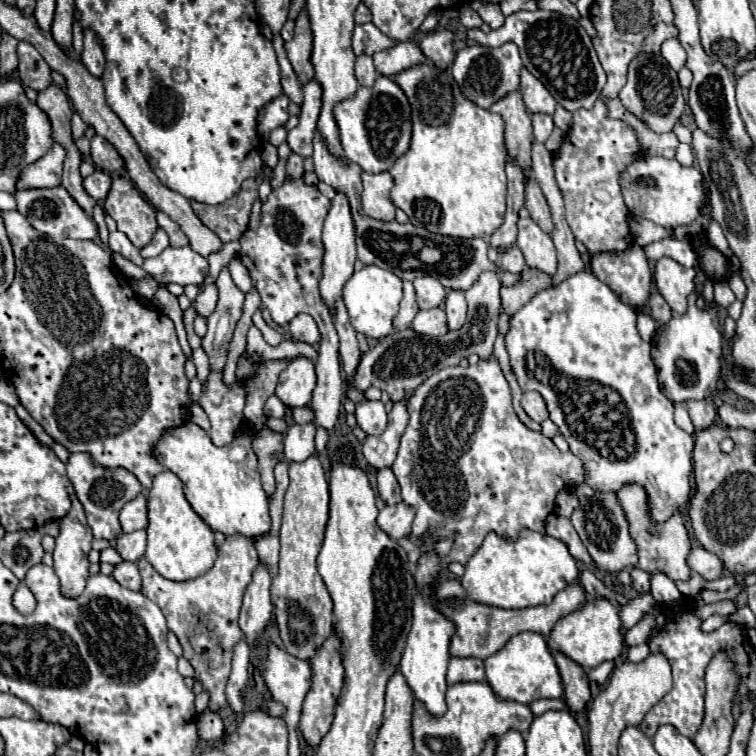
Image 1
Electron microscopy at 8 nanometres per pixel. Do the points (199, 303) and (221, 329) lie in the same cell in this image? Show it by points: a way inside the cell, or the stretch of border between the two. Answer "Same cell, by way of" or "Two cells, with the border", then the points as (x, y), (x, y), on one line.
Two cells, with the border (207, 319), (214, 313), (214, 310), (216, 309), (218, 303), (219, 292), (218, 287), (215, 283)

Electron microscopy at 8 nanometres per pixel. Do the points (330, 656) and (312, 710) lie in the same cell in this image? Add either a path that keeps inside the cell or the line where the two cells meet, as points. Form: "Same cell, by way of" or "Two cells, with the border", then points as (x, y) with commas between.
Same cell, by way of (319, 667)

